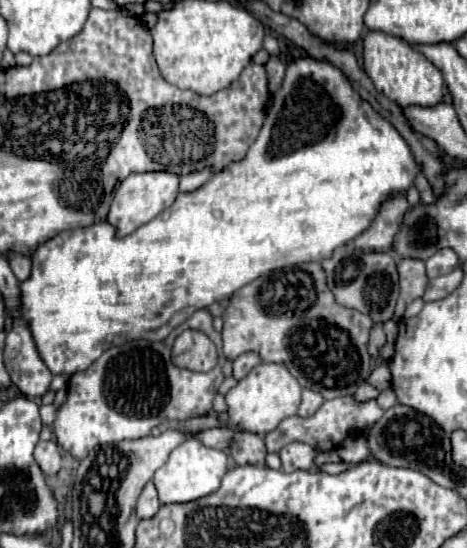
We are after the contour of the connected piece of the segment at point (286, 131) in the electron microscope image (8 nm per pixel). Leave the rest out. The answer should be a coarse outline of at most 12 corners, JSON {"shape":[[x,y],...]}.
{"shape":[[325,61],[127,237],[31,255],[53,375],[307,261],[421,167]]}

